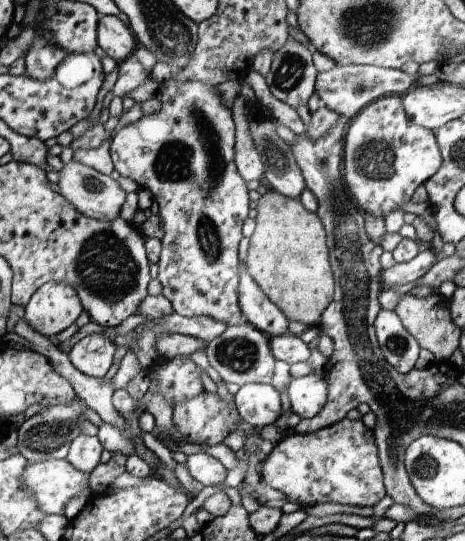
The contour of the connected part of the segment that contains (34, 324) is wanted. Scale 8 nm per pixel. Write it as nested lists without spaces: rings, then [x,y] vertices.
[[[63,280],[47,282],[24,306],[23,320],[48,340],[75,323],[83,312],[81,301],[73,285]]]

